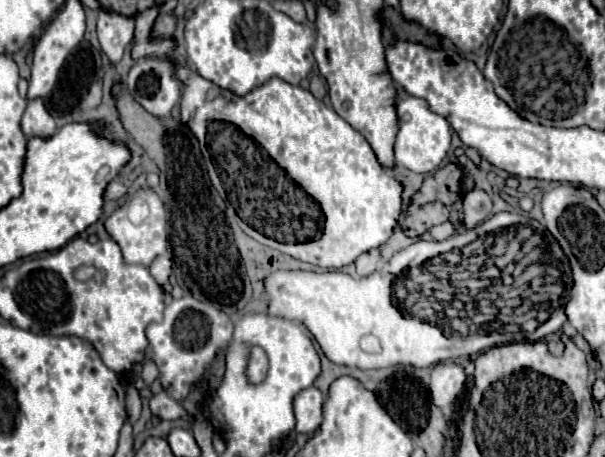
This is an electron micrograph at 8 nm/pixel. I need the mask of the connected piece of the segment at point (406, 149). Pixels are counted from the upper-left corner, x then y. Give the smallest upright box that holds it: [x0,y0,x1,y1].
[394,97,452,175]

